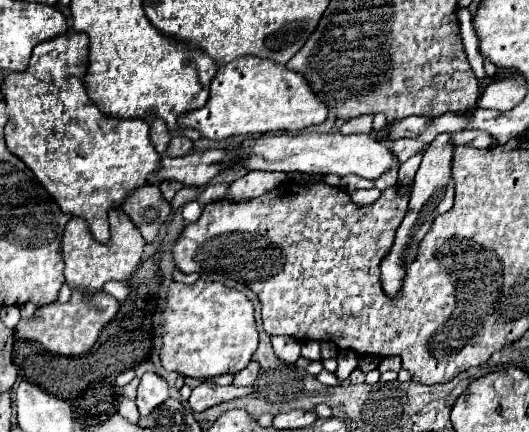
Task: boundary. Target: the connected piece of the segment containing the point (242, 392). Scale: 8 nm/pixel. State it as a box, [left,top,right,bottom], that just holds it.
[188,380,254,412]

